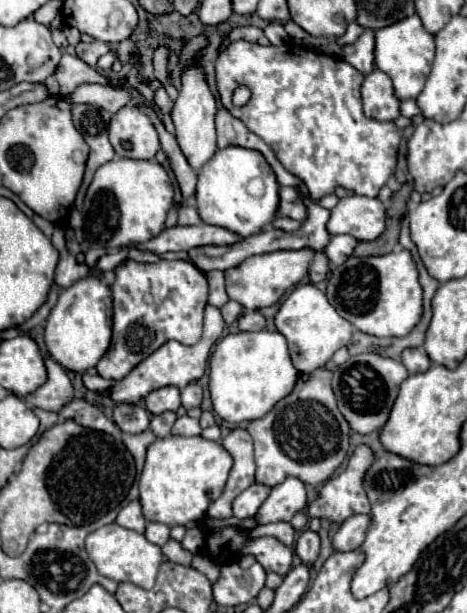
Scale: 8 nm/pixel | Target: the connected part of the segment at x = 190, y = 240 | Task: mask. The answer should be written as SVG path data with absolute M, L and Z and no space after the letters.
M202 222L198 226L174 226L162 230L156 238L148 240L146 244L136 244L136 248L158 254L168 250L190 250L198 246L232 246L238 242L242 242L242 236L238 236L236 232Z

